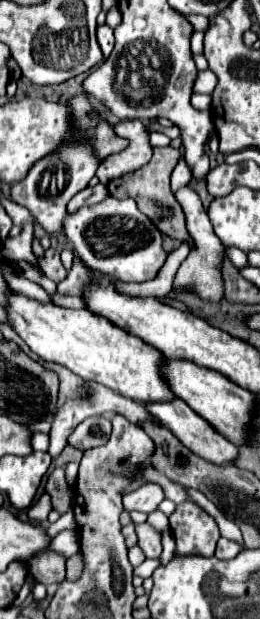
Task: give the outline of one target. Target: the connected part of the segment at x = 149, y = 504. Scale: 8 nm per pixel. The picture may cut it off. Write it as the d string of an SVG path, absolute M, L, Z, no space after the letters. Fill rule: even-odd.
M144 483L136 491L128 493L122 497L124 509L126 511L142 511L142 513L152 513L158 509L158 505L164 501L164 493L160 491L158 485Z

